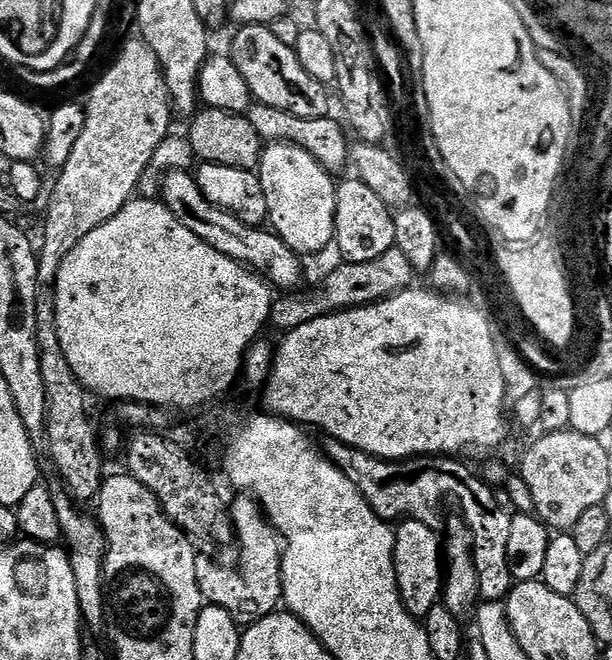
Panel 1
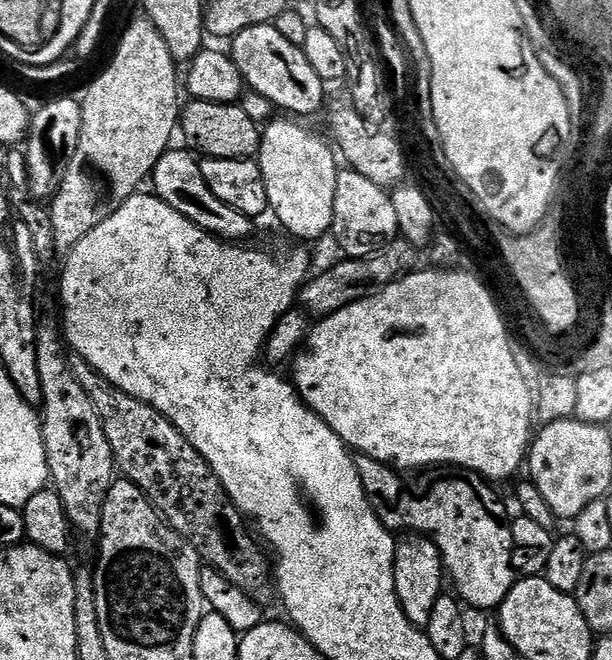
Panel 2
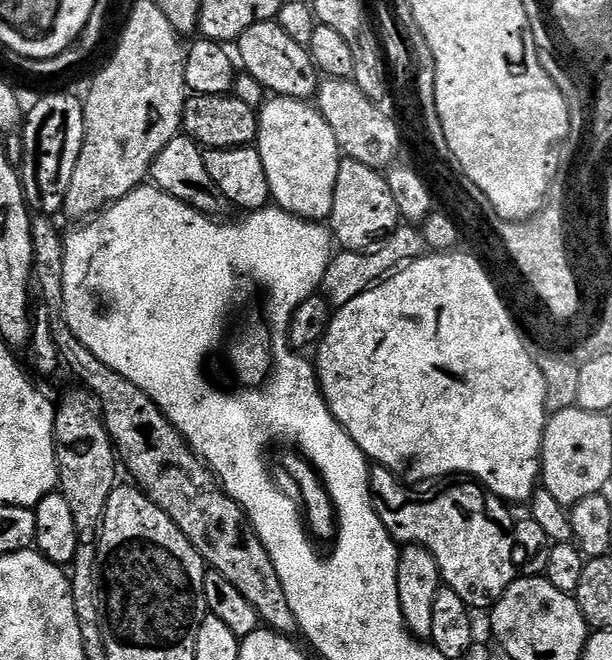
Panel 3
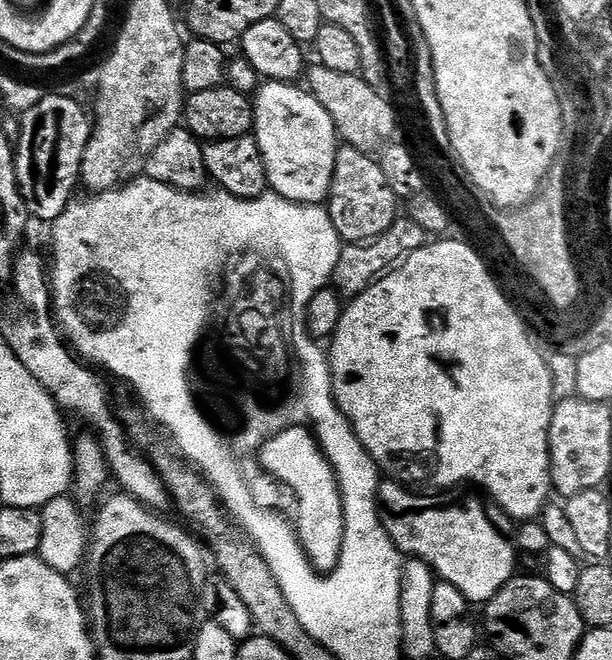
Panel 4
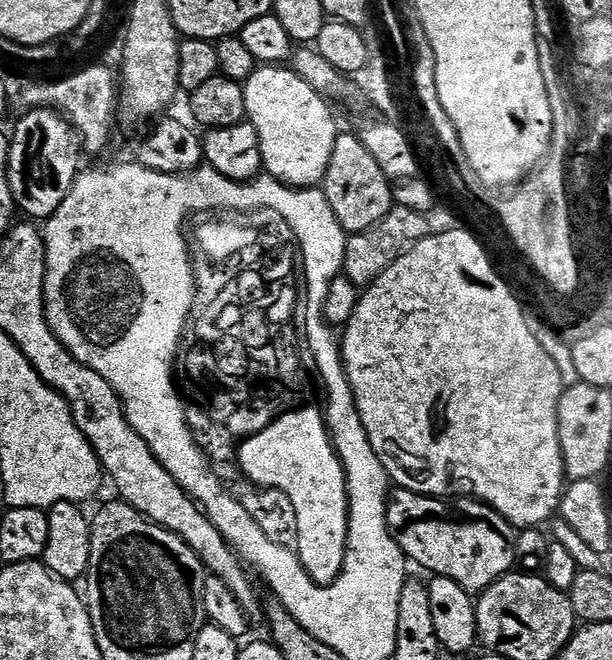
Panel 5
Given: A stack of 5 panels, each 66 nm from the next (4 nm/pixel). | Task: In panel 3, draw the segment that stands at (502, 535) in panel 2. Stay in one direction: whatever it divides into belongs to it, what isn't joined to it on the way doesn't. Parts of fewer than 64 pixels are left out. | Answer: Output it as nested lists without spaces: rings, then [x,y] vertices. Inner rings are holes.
[[[376,466],[369,471],[368,485],[372,491],[372,507],[376,509],[382,526],[386,526],[392,539],[400,546],[416,544],[427,550],[438,566],[441,581],[450,590],[454,590],[454,594],[458,594],[458,598],[462,598],[469,609],[491,609],[496,599],[517,579],[518,573],[512,561],[512,551],[516,549],[516,540],[512,537],[514,516],[508,513],[509,505],[489,492],[483,484],[460,478],[455,482],[440,482],[435,486],[409,486],[389,468]]]

